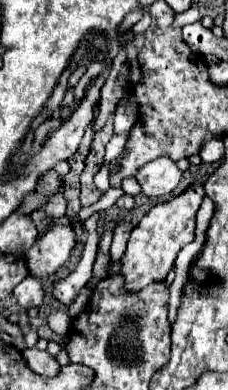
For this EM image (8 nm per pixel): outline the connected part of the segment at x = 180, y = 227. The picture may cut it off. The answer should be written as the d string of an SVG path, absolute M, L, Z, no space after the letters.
M200 182L190 186L184 194L156 204L142 220L140 224L132 230L128 248L124 256L120 258L120 274L124 276L124 290L126 292L136 292L142 290L144 286L152 282L164 282L168 272L172 270L172 264L176 260L176 254L194 240L194 230L196 230L196 212L202 204L204 188Z

